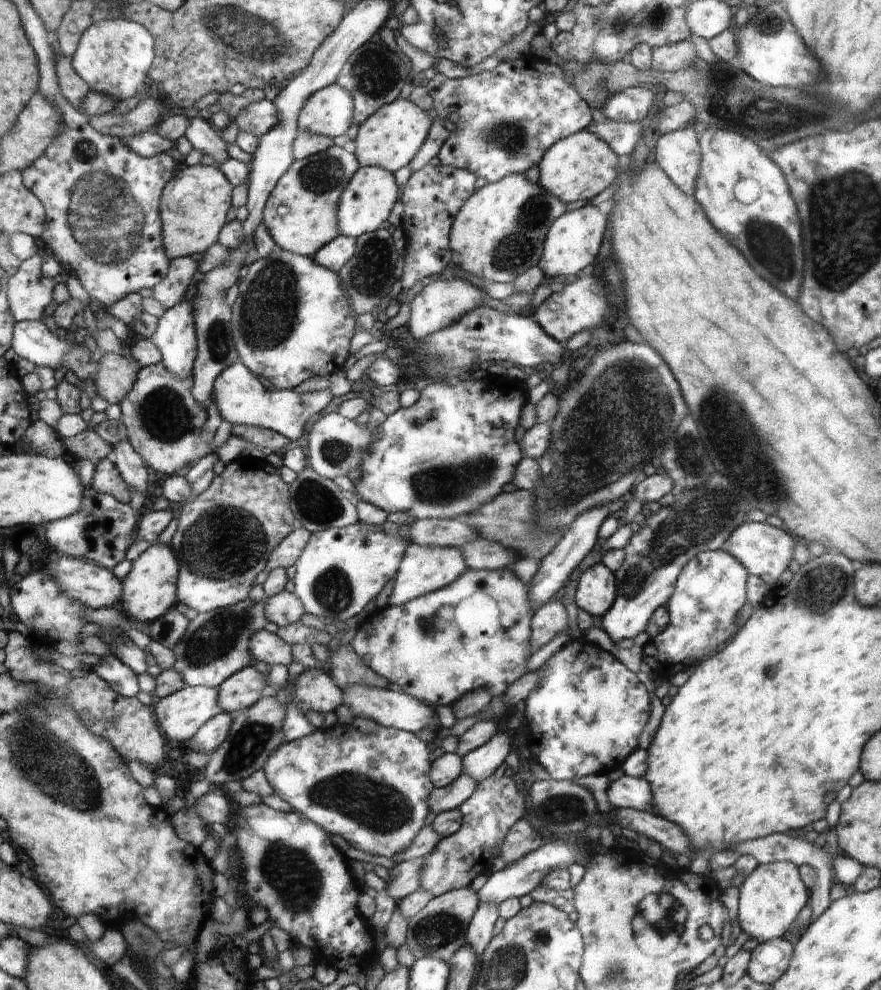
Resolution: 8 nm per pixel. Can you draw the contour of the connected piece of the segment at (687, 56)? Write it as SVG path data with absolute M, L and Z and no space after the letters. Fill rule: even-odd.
M690 39L669 47L656 47L651 54L651 63L648 69L658 72L674 72L687 67L698 53L694 51Z

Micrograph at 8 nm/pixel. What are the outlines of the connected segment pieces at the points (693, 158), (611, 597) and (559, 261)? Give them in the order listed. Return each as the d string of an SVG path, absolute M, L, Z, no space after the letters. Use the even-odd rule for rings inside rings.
M690 126L663 134L656 142L654 160L686 194L697 192L701 168L700 135Z
M602 561L589 566L577 583L575 601L595 619L604 617L617 598L616 574Z
M586 205L574 211L566 211L550 226L548 236L545 238L543 256L537 266L543 270L546 279L561 274L574 278L578 270L586 268L596 260L604 232L606 232L606 216L600 212L600 207Z

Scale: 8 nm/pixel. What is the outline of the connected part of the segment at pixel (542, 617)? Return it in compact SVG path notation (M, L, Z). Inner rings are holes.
M553 598L539 609L531 618L530 652L534 653L560 632L570 629L567 612L559 598Z

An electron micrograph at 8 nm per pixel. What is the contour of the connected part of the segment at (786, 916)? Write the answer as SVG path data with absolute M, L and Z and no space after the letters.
M790 861L759 863L739 887L737 921L741 932L759 943L785 938L796 916L808 902L808 890L801 878L800 866Z

